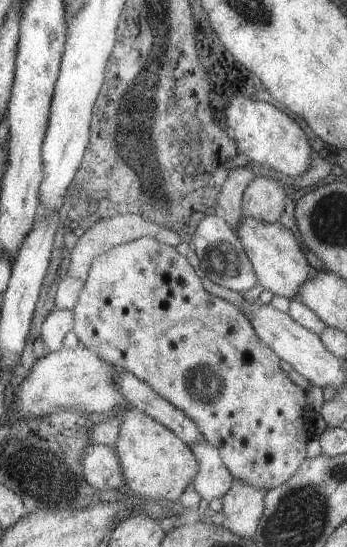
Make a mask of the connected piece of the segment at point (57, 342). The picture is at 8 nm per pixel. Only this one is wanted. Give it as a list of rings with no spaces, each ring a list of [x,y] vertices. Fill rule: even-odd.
[[[56,310],[44,322],[41,334],[51,352],[60,351],[65,347],[68,333],[75,329],[74,310]]]

